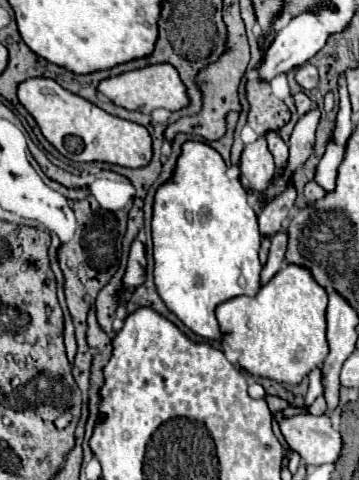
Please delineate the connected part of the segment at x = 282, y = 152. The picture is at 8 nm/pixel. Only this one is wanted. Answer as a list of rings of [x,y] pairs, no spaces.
[[[268,132],[266,140],[268,140],[268,148],[274,156],[274,162],[278,166],[278,174],[282,176],[284,170],[286,170],[286,164],[288,164],[288,146],[276,132]]]

